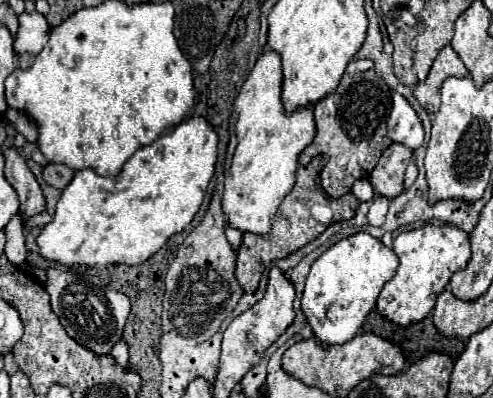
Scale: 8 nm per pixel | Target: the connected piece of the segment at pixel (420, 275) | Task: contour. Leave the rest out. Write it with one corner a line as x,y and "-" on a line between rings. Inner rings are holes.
424,226
412,232
402,232
394,238
394,254
400,260
396,276
384,284
376,310
398,326
410,326
424,320
436,304
436,298
446,290
454,272
464,270
470,260
470,240
458,226

